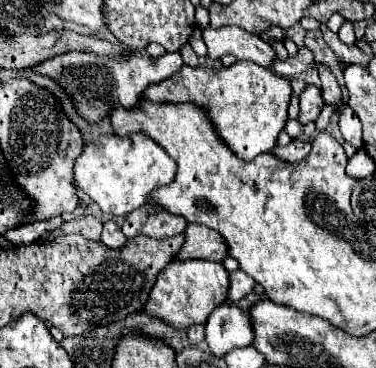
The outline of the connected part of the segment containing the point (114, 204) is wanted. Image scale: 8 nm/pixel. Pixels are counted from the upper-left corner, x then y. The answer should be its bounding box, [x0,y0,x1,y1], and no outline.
[73,134,175,216]

